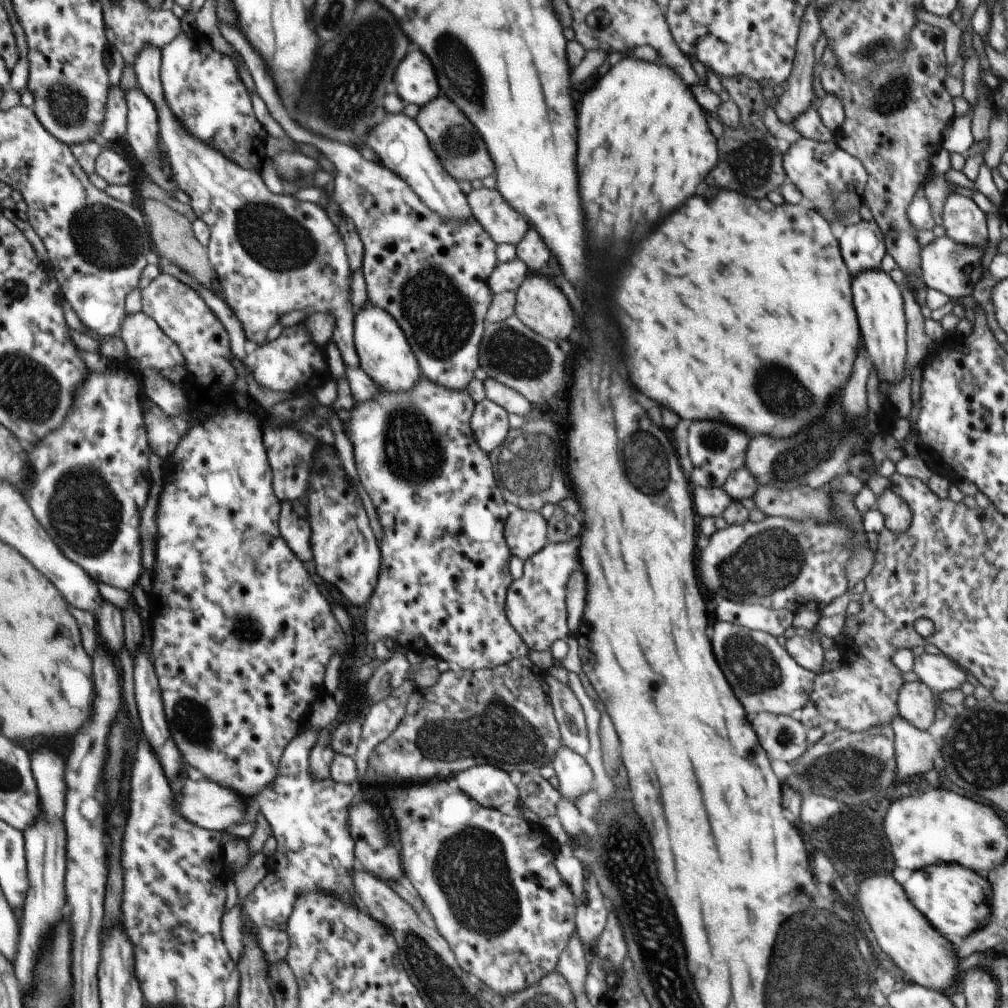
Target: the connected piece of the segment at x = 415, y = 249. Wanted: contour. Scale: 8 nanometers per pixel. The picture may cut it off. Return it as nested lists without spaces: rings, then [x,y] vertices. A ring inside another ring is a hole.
[[[223,21],[217,22],[218,29],[220,29],[220,33],[222,33],[222,37],[226,39],[227,43],[230,43],[234,49],[240,53],[242,59],[244,60],[244,64],[250,70],[250,74],[252,74],[252,78],[254,78],[254,82],[256,82],[256,90],[258,90],[258,94],[260,94],[260,98],[266,102],[266,106],[268,106],[268,110],[270,110],[270,114],[272,114],[272,118],[278,122],[278,124],[282,124],[282,128],[284,128],[284,132],[292,138],[292,140],[296,140],[296,142],[310,142],[310,144],[314,144],[314,146],[318,146],[328,158],[330,158],[330,162],[334,164],[336,167],[336,176],[334,176],[334,200],[340,207],[340,212],[346,218],[355,225],[357,229],[359,238],[363,243],[363,262],[361,270],[363,271],[365,282],[367,285],[367,296],[369,302],[372,302],[375,306],[382,307],[385,309],[395,320],[398,322],[400,329],[404,332],[406,341],[414,354],[414,357],[417,359],[420,371],[422,376],[434,383],[440,384],[442,387],[453,389],[454,391],[461,391],[462,389],[467,389],[468,384],[475,378],[474,370],[479,367],[479,349],[481,348],[481,339],[485,330],[486,326],[486,318],[488,310],[490,309],[490,304],[493,300],[493,294],[489,288],[489,277],[492,275],[492,272],[497,268],[498,262],[496,257],[497,252],[497,244],[492,241],[492,238],[486,233],[486,230],[482,228],[482,226],[474,219],[468,221],[461,221],[458,223],[457,221],[444,221],[440,216],[437,216],[430,208],[427,208],[419,199],[418,196],[413,192],[410,186],[406,185],[406,182],[399,178],[396,174],[393,174],[389,169],[386,169],[384,166],[381,166],[378,162],[369,162],[362,156],[359,152],[358,147],[356,146],[346,146],[346,144],[340,144],[340,142],[334,142],[334,140],[328,140],[328,138],[322,138],[322,136],[314,136],[314,132],[310,132],[310,130],[306,130],[306,128],[300,128],[300,126],[296,126],[296,122],[290,118],[290,114],[286,112],[286,110],[280,110],[280,106],[284,106],[282,104],[282,100],[278,98],[278,94],[276,94],[276,88],[274,88],[274,84],[272,84],[272,80],[268,78],[268,74],[266,74],[266,66],[264,66],[264,62],[262,62],[262,58],[254,52],[254,48],[248,44],[247,39],[243,36],[243,33],[239,31],[236,27],[231,27],[227,25]]]

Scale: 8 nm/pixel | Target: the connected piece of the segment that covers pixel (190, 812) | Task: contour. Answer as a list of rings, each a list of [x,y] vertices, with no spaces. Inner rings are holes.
[[[206,778],[202,780],[190,780],[184,782],[182,792],[176,797],[178,812],[193,824],[200,825],[202,829],[214,831],[226,831],[230,824],[240,822],[245,815],[248,804],[242,800],[230,789],[223,788],[217,783],[208,781]]]

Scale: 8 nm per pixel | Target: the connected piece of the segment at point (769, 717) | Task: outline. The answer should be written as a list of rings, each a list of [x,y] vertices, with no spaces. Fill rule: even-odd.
[[[763,711],[754,718],[752,728],[770,760],[792,762],[806,753],[808,728],[793,715]]]

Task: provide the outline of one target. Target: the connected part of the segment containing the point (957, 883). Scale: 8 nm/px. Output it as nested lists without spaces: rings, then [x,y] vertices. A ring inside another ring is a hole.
[[[940,863],[917,869],[901,886],[910,903],[941,936],[957,941],[989,922],[991,887],[988,880],[957,863]]]

